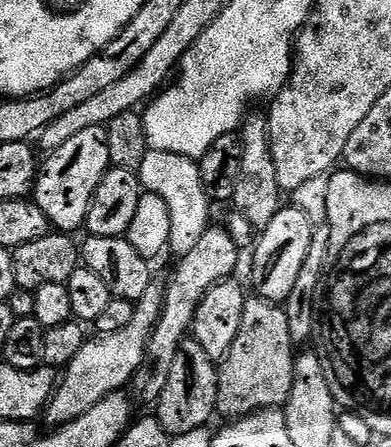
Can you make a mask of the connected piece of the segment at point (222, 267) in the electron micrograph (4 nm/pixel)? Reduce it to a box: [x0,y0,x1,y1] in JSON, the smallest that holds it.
[133,225,241,404]

